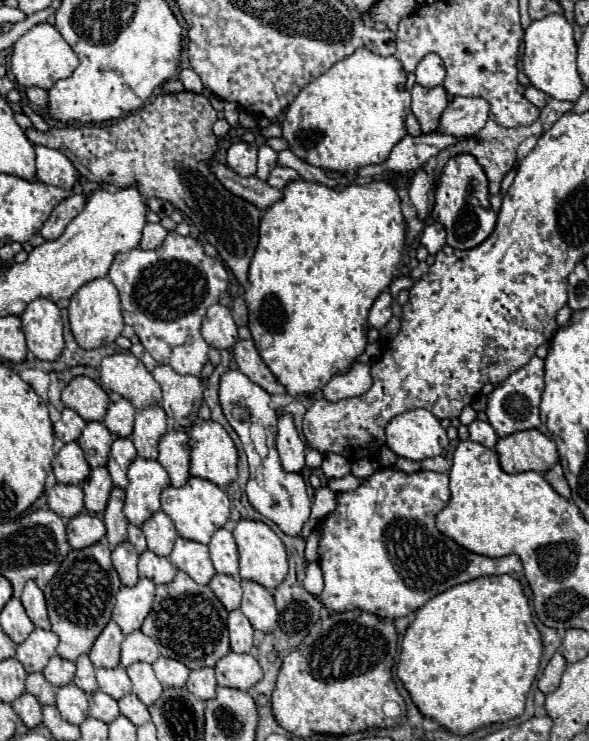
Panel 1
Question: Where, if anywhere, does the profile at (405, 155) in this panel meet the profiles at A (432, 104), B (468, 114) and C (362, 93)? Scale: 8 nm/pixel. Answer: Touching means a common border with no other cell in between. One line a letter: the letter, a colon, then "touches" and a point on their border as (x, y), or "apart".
A: touches (430, 133)
B: touches (454, 135)
C: touches (386, 158)

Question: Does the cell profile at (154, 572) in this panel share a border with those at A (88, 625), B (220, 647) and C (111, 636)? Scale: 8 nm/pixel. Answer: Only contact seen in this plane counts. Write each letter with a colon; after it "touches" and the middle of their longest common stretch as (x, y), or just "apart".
A: apart
B: touches (169, 581)
C: apart

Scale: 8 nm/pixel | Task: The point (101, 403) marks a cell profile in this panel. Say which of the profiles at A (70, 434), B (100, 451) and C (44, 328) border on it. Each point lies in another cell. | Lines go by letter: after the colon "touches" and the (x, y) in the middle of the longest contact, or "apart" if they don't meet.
A: touches (76, 413)
B: touches (94, 420)
C: apart

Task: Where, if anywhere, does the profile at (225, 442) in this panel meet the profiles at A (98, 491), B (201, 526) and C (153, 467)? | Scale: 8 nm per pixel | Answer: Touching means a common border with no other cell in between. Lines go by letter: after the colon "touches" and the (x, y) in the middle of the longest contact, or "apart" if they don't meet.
A: apart
B: touches (207, 479)
C: apart

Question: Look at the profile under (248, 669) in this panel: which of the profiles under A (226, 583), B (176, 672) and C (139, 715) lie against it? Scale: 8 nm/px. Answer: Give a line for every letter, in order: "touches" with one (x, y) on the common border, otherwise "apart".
A: apart
B: apart
C: apart

